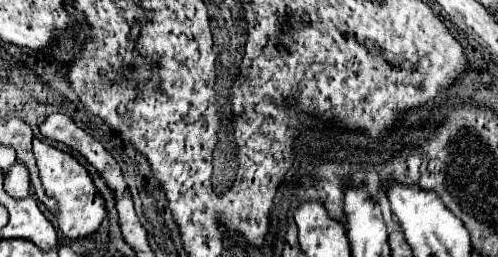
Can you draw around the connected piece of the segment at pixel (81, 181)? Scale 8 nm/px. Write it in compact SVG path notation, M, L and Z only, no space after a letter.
M37 137L33 139L33 153L37 159L39 179L43 183L45 193L59 201L57 225L63 231L63 235L69 239L83 239L97 233L107 211L105 211L105 199L99 195L89 171L71 153L65 153Z

